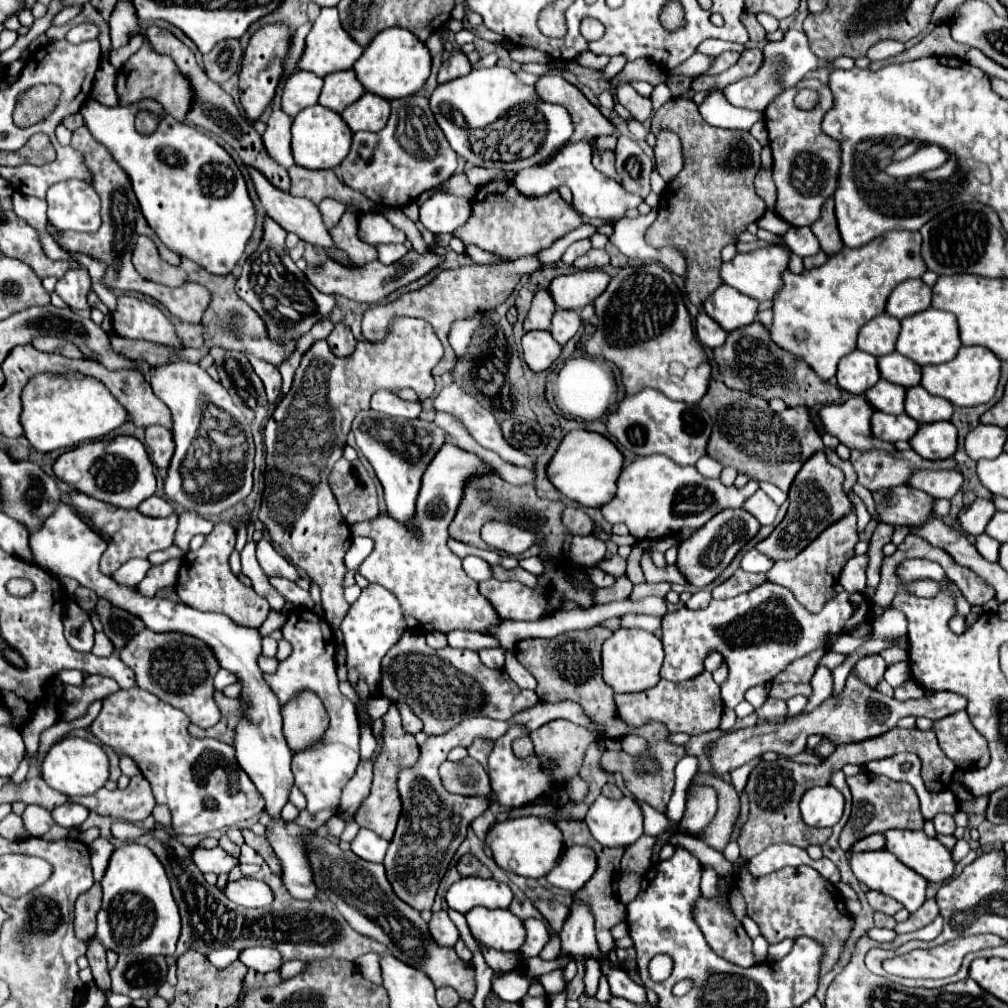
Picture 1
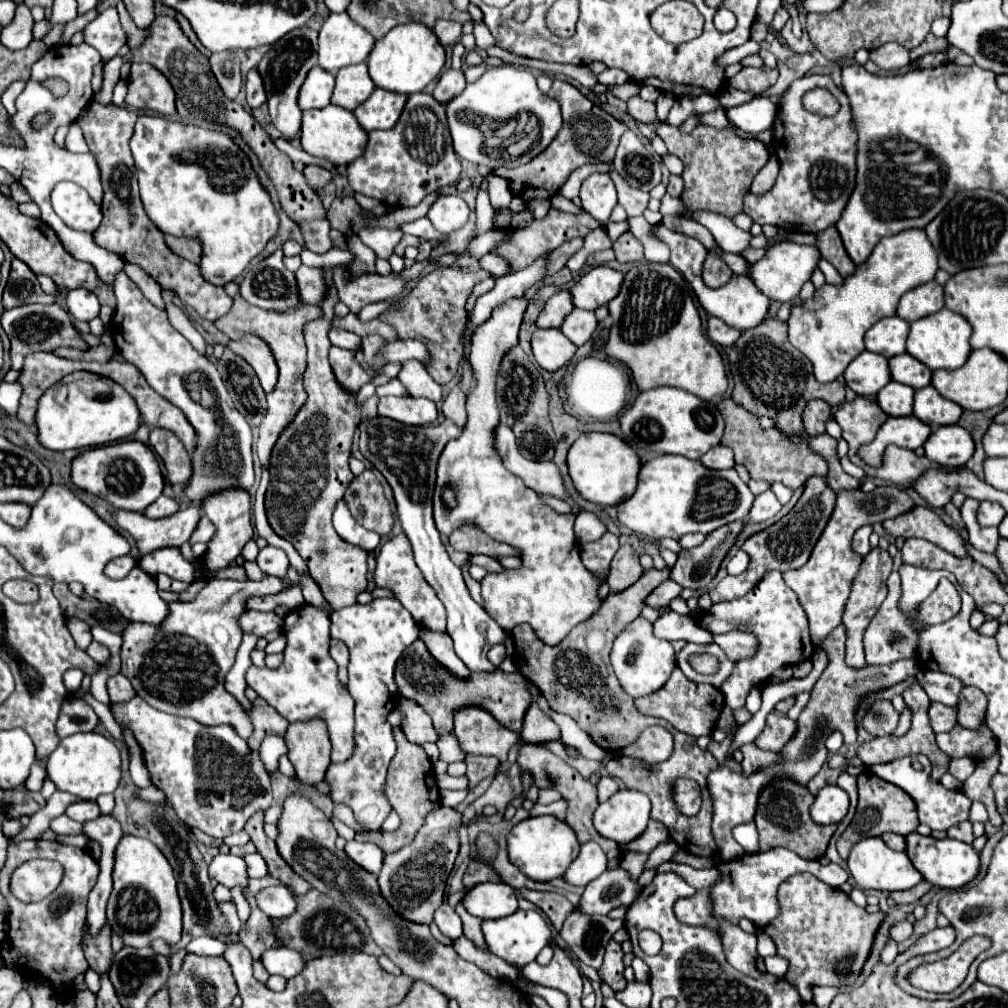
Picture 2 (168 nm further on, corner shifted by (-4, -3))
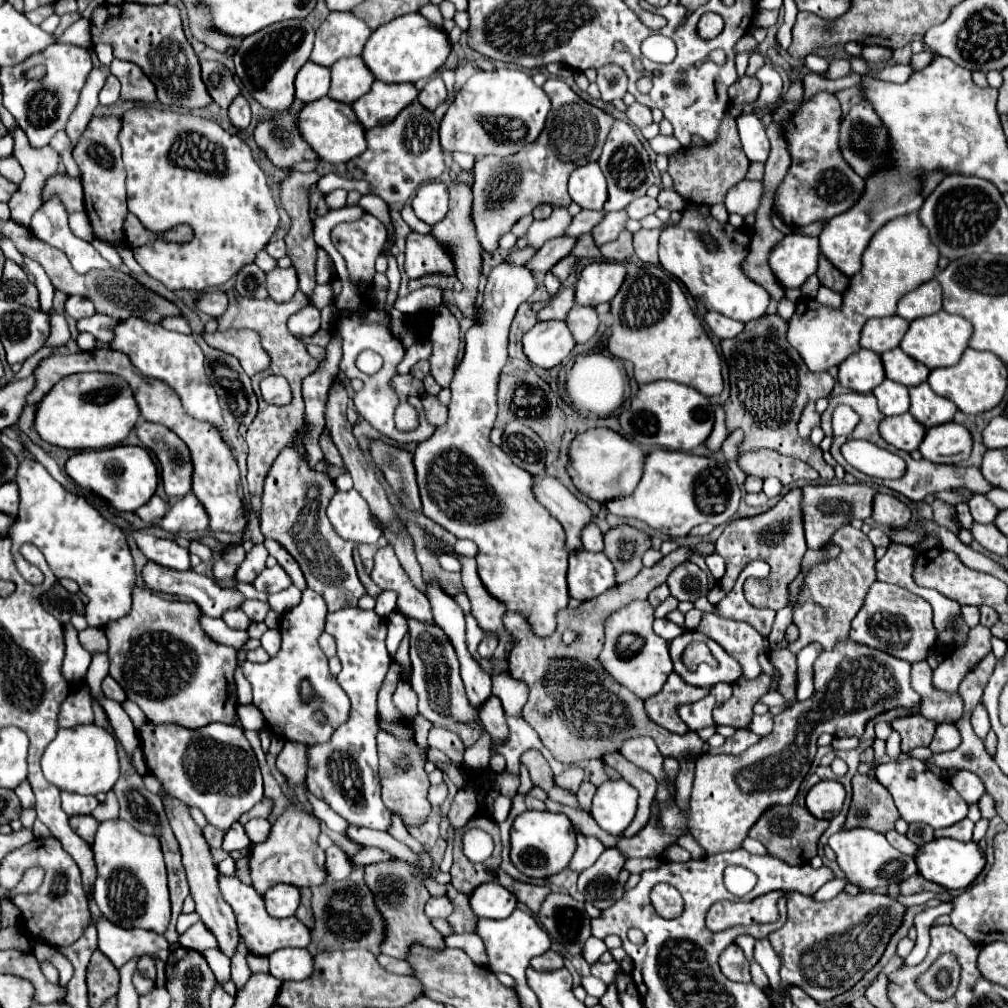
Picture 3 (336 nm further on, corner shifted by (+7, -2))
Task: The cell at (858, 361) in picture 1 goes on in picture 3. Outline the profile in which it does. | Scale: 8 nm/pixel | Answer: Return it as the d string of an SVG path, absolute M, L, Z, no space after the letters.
M859 349L839 365L839 383L857 393L871 393L885 379L881 357Z

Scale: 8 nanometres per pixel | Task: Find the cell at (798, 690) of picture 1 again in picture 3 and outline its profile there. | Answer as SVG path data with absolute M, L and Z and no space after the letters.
M849 639L837 645L833 651L821 651L815 661L815 693L807 701L795 701L779 715L775 715L773 731L763 737L757 745L749 747L741 755L711 755L705 753L697 759L691 811L687 817L679 811L675 801L669 797L669 789L663 773L663 755L651 737L627 739L621 753L627 761L645 769L657 779L655 799L661 803L661 813L657 821L649 821L647 827L631 837L621 837L619 851L625 859L631 857L657 857L669 845L677 841L683 831L689 831L707 855L717 855L725 851L735 851L747 837L751 825L759 819L763 809L779 803L791 805L801 781L805 779L811 761L815 757L815 737L829 733L833 737L861 737L863 727L875 715L895 709L895 707L915 707L919 705L919 695L909 683L911 665L899 661L889 653L867 649L865 645L855 645Z

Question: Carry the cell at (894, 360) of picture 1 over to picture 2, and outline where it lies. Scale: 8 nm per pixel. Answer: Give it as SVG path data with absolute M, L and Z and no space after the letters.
M908 352L890 358L890 370L892 370L892 380L908 384L912 388L924 388L932 380L932 370L926 364L918 362Z

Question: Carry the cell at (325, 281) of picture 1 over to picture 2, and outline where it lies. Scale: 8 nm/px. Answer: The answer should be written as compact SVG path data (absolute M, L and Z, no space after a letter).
M300 266L300 270L296 270L294 276L298 282L298 294L302 294L302 302L320 306L324 300L324 294L326 294L322 270L310 268L310 266Z

